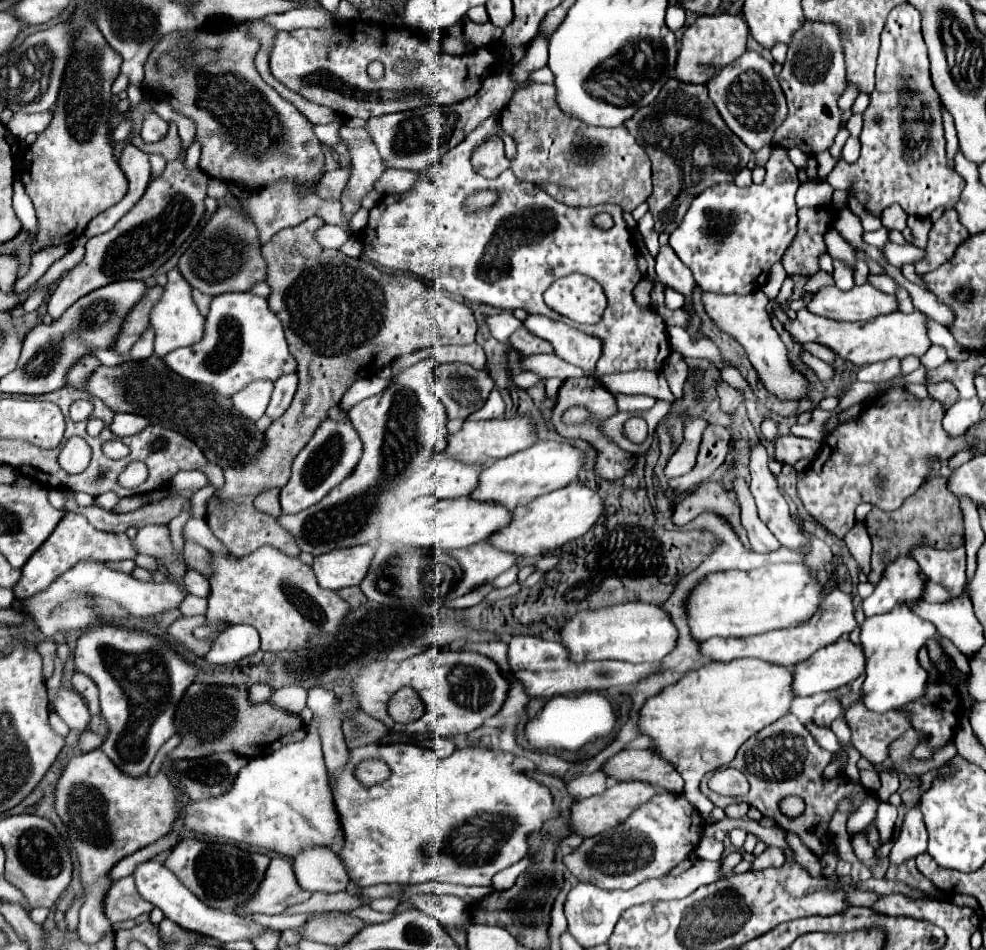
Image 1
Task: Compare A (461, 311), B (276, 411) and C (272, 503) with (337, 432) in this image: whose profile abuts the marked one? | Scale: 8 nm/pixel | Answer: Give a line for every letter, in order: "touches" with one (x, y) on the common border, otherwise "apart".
A: touches (299, 451)
B: apart
C: touches (279, 502)

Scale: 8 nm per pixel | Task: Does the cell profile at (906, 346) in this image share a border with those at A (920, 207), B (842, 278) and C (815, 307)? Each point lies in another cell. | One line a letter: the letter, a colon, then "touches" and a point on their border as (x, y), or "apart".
A: apart
B: apart
C: touches (862, 320)

